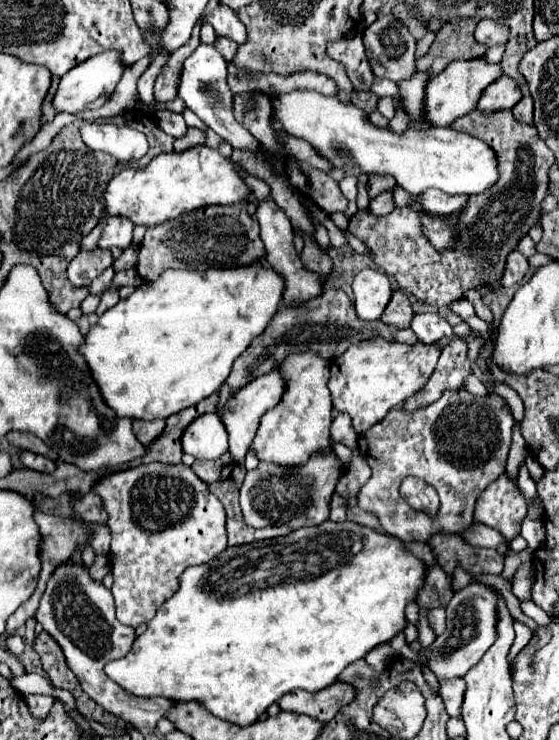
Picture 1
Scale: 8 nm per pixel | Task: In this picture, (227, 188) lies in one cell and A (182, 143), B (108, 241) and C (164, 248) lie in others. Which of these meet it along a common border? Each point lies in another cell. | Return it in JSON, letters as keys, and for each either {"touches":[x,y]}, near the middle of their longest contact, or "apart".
{"A":{"touches":[187,148]},"B":{"touches":[121,215]},"C":{"touches":[197,208]}}

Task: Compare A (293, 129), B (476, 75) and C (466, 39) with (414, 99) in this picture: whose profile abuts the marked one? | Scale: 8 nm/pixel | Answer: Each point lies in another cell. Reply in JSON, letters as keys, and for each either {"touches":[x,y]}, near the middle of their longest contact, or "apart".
{"A":{"touches":[420,129]},"B":{"touches":[425,103]},"C":{"touches":[425,71]}}

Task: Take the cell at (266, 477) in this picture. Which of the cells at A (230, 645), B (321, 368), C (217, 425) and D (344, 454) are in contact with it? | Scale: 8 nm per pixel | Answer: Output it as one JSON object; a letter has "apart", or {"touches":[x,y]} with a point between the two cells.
{"A":{"touches":[309,526]},"B":{"touches":[299,466]},"C":"apart","D":{"touches":[338,459]}}

